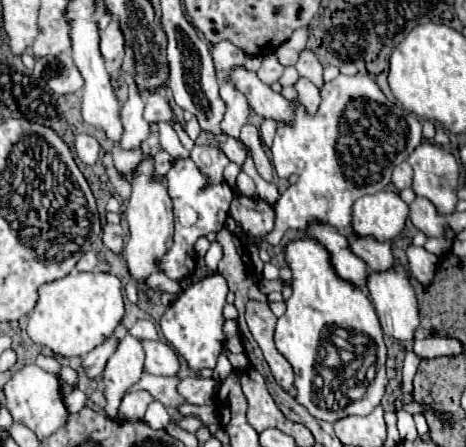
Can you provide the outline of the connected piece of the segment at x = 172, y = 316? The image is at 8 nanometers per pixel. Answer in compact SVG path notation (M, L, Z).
M213 274L205 278L203 282L191 284L187 290L179 294L179 298L167 306L167 310L161 316L161 332L167 338L169 344L187 360L187 364L195 364L195 370L203 368L215 368L217 356L223 352L225 336L223 336L223 306L225 306L225 296L227 296L227 282L223 276Z

